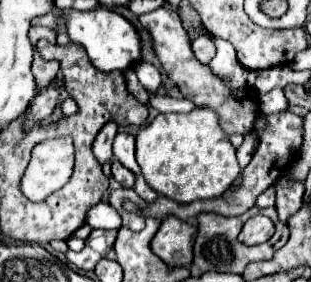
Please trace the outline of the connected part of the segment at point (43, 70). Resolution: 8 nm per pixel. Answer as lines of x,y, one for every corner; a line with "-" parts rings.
35,53
35,61
33,61
33,75
37,79
37,87
45,87
49,85
55,75
59,73
59,61
45,61
39,53

